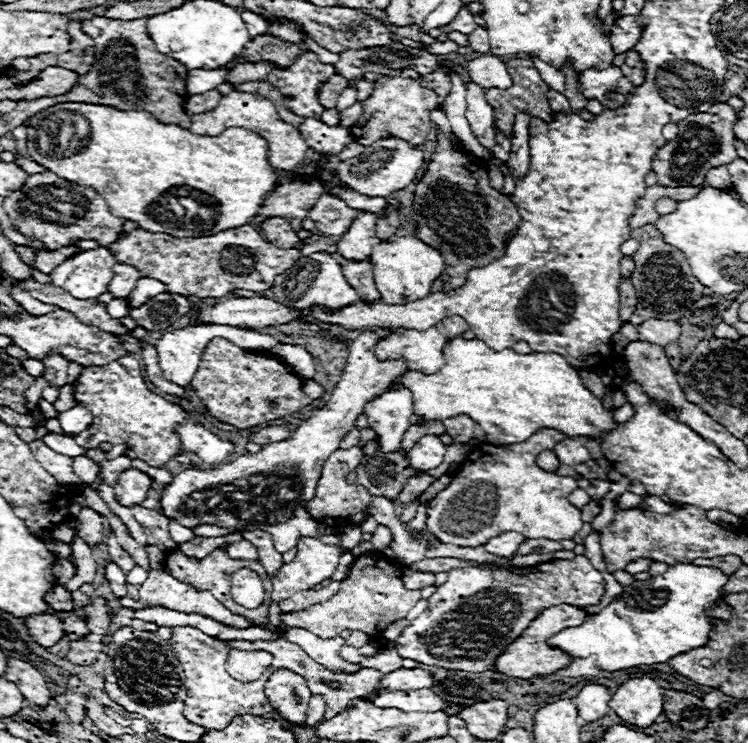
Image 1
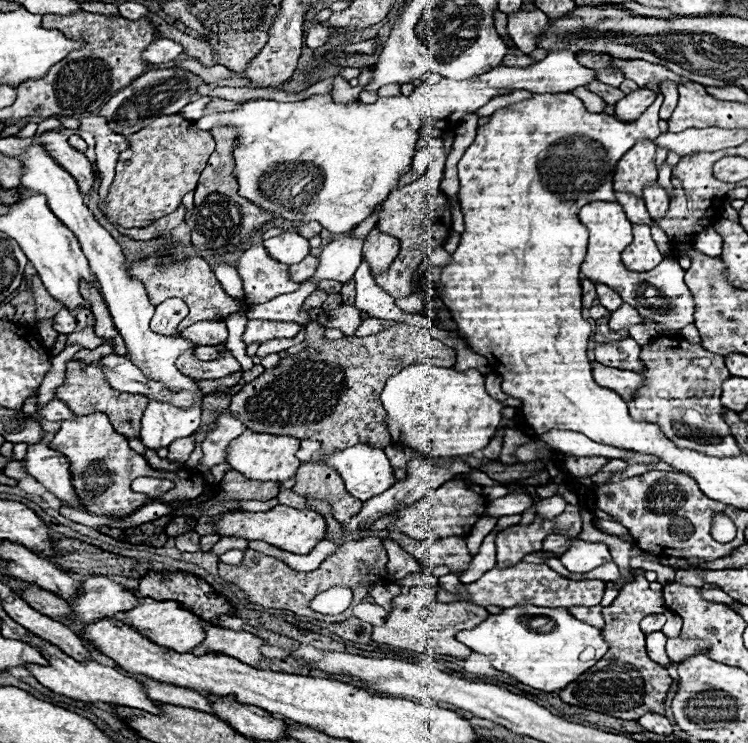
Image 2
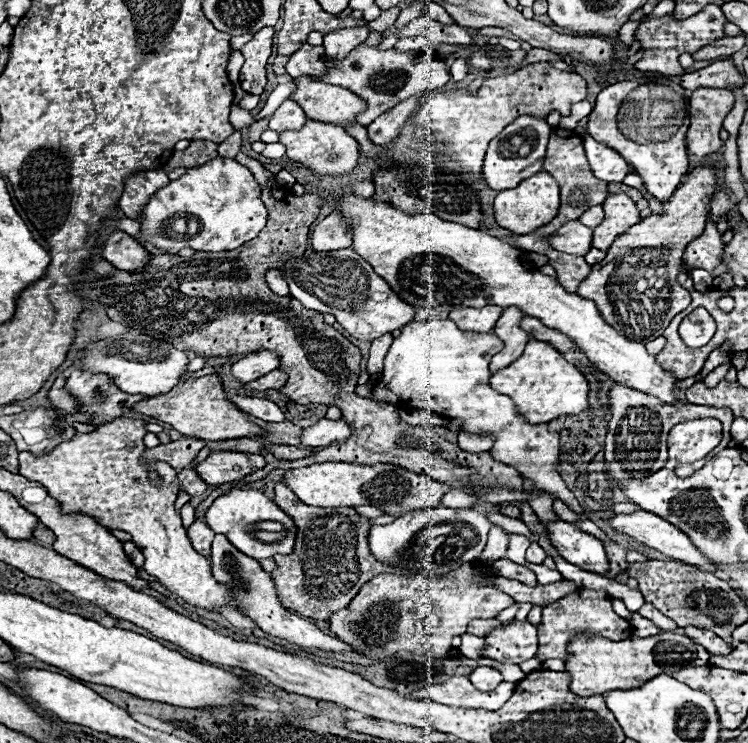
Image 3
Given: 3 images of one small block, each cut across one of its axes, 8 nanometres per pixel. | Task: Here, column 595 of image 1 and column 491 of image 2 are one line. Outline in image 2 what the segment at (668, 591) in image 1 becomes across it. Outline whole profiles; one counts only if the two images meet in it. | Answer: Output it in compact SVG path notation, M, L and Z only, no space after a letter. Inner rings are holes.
M504 608L500 614L490 614L478 628L458 632L456 640L478 654L490 656L496 670L542 692L560 692L608 652L598 628L576 620L562 608Z

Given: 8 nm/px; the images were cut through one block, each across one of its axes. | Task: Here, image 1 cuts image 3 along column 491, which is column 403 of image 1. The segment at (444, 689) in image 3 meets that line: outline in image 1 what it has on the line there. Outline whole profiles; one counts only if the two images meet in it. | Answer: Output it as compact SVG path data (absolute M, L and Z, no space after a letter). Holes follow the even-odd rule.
M406 690L406 692L386 692L374 698L378 708L400 708L404 712L436 712L442 710L444 702L432 690Z

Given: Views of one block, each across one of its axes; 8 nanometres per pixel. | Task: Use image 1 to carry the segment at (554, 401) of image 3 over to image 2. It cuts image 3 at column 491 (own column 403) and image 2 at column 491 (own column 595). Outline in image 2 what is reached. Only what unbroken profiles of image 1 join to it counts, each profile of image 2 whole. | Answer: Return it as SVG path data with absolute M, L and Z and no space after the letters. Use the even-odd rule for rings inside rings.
M410 364L402 372L390 376L380 394L380 400L388 410L386 422L394 444L406 444L414 450L428 452L432 456L442 456L442 458L468 456L486 448L494 432L498 430L498 424L502 420L502 408L504 408L502 402L494 400L486 392L484 376L478 370L472 368L466 372L456 372L452 368L440 368L434 364Z

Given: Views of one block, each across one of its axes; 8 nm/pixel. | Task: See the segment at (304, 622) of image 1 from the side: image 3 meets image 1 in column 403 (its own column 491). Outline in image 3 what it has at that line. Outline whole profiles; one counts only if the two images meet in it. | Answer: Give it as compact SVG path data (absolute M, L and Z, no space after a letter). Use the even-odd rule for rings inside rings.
M480 562L462 564L434 578L427 570L418 574L378 574L360 588L346 608L330 616L330 630L368 658L386 658L402 650L422 650L444 658L452 648L452 638L464 634L470 620L490 620L514 604L512 596L492 584L486 586L478 568L482 568Z

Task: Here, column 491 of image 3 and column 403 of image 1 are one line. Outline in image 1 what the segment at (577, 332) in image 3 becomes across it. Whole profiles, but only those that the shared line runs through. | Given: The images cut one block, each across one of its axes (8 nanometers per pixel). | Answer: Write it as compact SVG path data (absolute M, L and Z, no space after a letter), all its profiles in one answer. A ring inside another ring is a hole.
M396 236L394 240L378 242L370 254L370 264L374 268L374 284L386 304L408 304L430 296L434 280L446 268L444 256L416 236Z

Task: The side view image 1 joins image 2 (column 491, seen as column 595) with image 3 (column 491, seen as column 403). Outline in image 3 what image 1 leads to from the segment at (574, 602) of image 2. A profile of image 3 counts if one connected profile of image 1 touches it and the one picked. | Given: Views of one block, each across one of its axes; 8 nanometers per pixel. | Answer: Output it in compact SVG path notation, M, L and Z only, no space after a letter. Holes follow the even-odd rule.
M514 620L502 628L488 632L484 638L486 638L484 656L494 658L498 662L520 664L524 660L534 658L538 652L536 626L532 626L528 620L524 622Z

